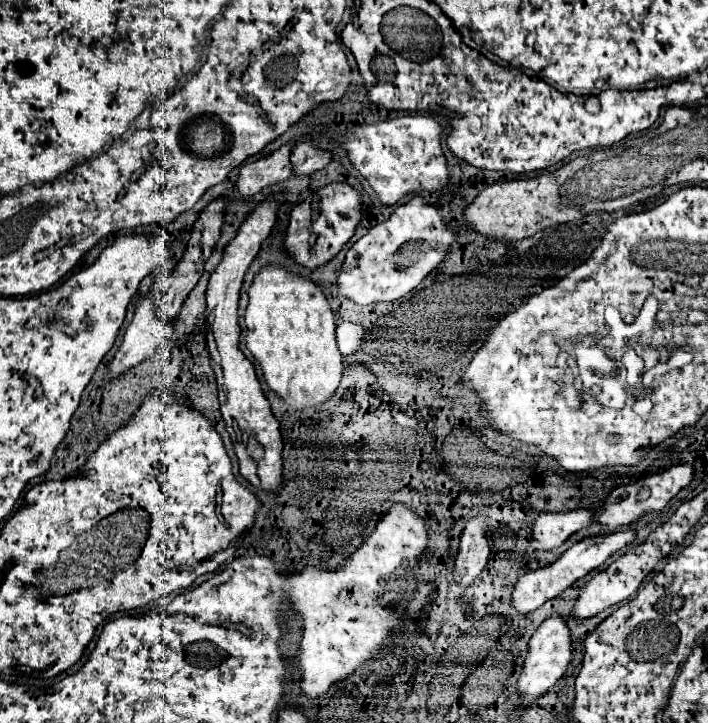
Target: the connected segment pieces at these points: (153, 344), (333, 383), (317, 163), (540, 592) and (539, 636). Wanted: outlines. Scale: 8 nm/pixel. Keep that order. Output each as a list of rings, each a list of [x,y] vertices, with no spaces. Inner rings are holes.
[[[148,293],[140,305],[136,307],[134,319],[130,321],[124,341],[110,363],[110,375],[108,377],[118,377],[126,369],[138,365],[146,357],[150,357],[158,345],[168,341],[172,337],[174,329],[172,323],[164,323],[156,317],[156,303],[152,301],[152,293]]]
[[[278,263],[264,265],[248,291],[246,345],[262,367],[266,383],[294,409],[324,403],[340,385],[342,355],[336,345],[336,323],[318,283]]]
[[[308,137],[306,141],[298,143],[292,151],[292,165],[294,173],[298,175],[310,175],[318,169],[324,169],[332,159],[332,153],[326,149],[318,149],[314,143],[314,137]]]
[[[618,531],[618,533],[608,533],[608,535],[598,535],[598,537],[586,537],[578,543],[574,543],[566,553],[562,553],[554,563],[544,565],[536,571],[528,571],[524,573],[518,583],[516,589],[512,593],[512,603],[520,613],[530,613],[534,609],[538,609],[540,605],[544,605],[548,599],[554,599],[556,595],[560,595],[566,587],[570,587],[572,583],[576,583],[578,579],[582,579],[584,575],[588,575],[590,571],[598,569],[604,565],[606,559],[610,559],[616,551],[624,549],[626,545],[630,545],[636,539],[636,531]]]
[[[554,613],[552,617],[548,617],[546,621],[542,621],[542,625],[536,629],[536,633],[530,639],[528,657],[524,661],[522,677],[518,681],[518,689],[520,689],[522,697],[524,697],[522,703],[528,705],[536,697],[544,695],[566,673],[570,659],[572,659],[572,633],[568,629],[566,619],[562,619],[560,613]]]

